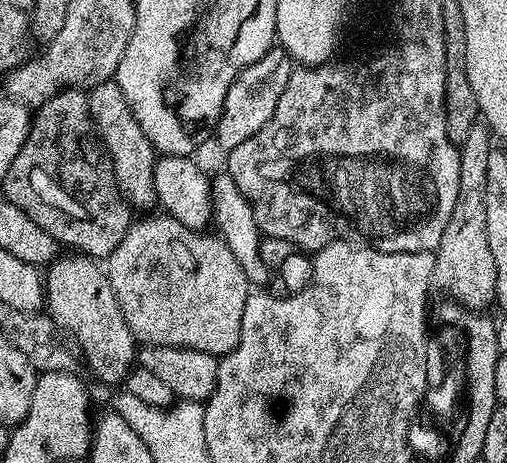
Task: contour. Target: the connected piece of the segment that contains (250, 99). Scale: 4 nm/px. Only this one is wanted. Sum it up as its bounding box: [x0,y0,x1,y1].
[215,47,295,151]

